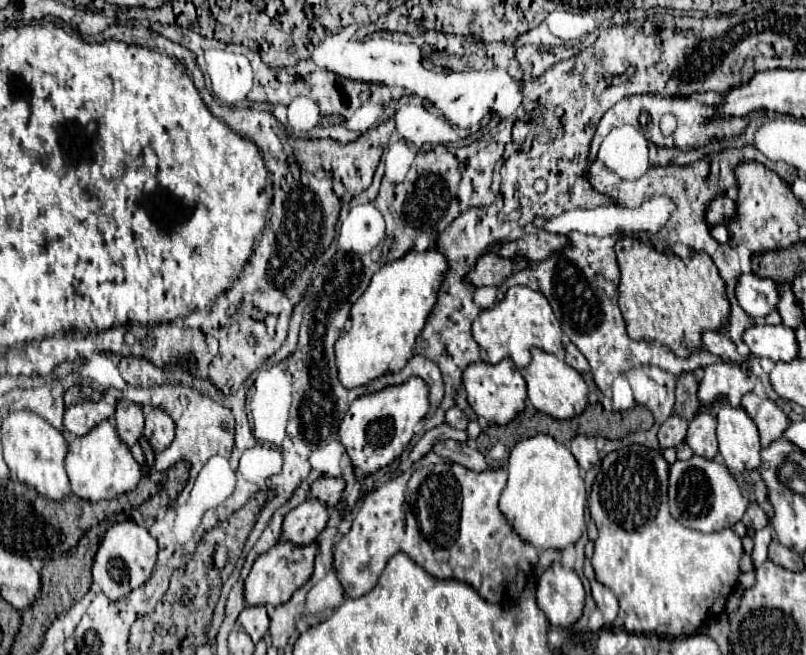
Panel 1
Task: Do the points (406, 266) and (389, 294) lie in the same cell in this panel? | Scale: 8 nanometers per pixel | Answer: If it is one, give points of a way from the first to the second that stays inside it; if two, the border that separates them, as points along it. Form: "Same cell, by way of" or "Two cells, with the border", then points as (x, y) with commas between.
Same cell, by way of (397, 280)

